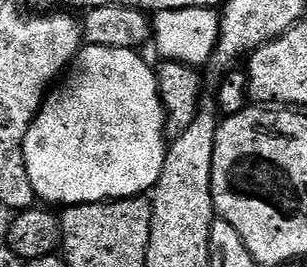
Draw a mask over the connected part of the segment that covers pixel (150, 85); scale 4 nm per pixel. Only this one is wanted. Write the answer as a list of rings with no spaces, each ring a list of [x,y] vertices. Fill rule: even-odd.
[[[93,44],[81,47],[79,56],[76,57],[67,75],[63,77],[63,80],[65,79],[64,85],[62,85],[62,80],[59,86],[53,87],[49,91],[44,104],[40,108],[40,113],[36,115],[32,125],[28,127],[26,142],[24,143],[26,170],[30,174],[30,182],[34,186],[36,195],[41,201],[49,200],[49,202],[44,202],[49,205],[60,204],[59,206],[102,204],[109,200],[140,198],[151,193],[152,189],[155,188],[158,178],[162,174],[162,166],[166,162],[170,141],[164,131],[164,103],[160,101],[160,84],[156,81],[153,65],[148,65],[140,55],[139,51],[130,48],[107,48]]]

